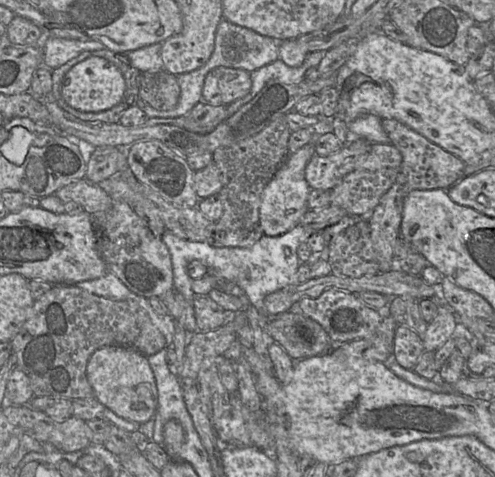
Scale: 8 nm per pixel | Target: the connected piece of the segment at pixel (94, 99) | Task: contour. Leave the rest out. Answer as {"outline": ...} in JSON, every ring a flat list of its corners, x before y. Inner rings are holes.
{"outline":[[98,56,89,57,74,65,64,76,60,93,72,108,82,112,102,112,119,104,125,93,125,80,119,69]]}

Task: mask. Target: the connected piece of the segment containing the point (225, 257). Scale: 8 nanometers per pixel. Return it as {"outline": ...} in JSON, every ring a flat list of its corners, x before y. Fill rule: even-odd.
{"outline":[[301,225,280,236,263,235,250,247,214,247,207,242,193,242,184,240,166,230,162,235,162,241,171,255,173,267,173,289,180,293,186,300,186,308,182,315,181,328,189,334,197,331,195,312,192,306,193,297,192,279,187,273,187,266,193,260,203,262,213,276,220,279,221,283,234,284,240,287,249,305,253,306,261,314,264,299,267,295,285,288,291,284,297,284,297,270,301,263,297,251,298,247,307,242,308,238,317,230,308,229]]}

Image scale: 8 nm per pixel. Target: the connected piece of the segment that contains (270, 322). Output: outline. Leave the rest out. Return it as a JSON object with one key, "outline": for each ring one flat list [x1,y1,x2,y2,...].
{"outline":[[296,309,268,317,265,331,292,359,305,359,327,353,333,343,323,327]]}

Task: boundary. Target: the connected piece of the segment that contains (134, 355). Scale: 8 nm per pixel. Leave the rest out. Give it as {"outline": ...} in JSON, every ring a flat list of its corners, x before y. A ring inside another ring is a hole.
{"outline":[[123,346,99,348,88,360,86,375,94,391,94,398,118,416,140,424,154,416,158,392,153,371,145,355]]}

